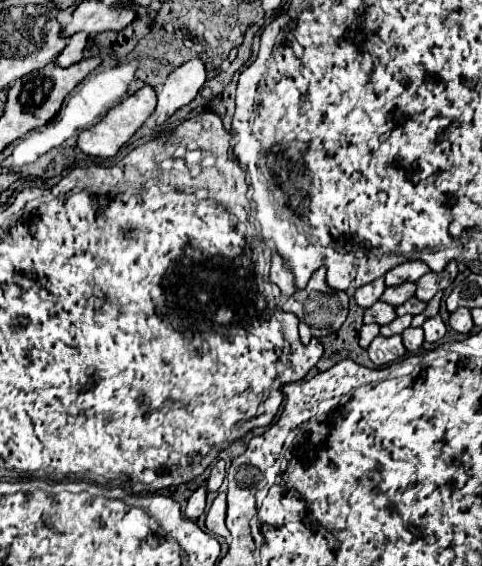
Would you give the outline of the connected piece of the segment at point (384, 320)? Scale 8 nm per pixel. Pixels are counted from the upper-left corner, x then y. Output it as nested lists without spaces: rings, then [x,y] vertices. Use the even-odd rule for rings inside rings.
[[[378,300],[374,306],[366,308],[366,314],[364,314],[364,322],[376,322],[380,326],[384,324],[390,324],[392,320],[396,318],[396,308],[384,300]]]

